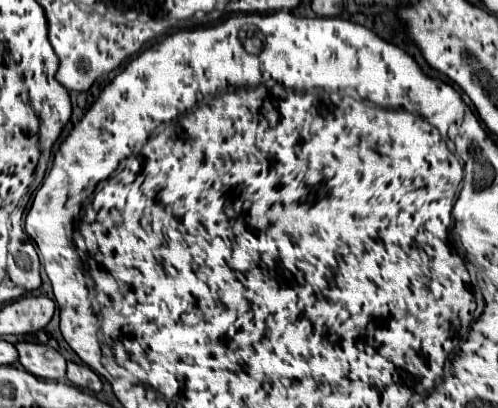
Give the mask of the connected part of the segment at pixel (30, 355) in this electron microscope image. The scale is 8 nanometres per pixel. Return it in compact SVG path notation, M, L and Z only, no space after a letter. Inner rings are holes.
M16 343L16 349L20 353L20 363L26 371L40 379L64 381L66 359L56 349L40 343Z

